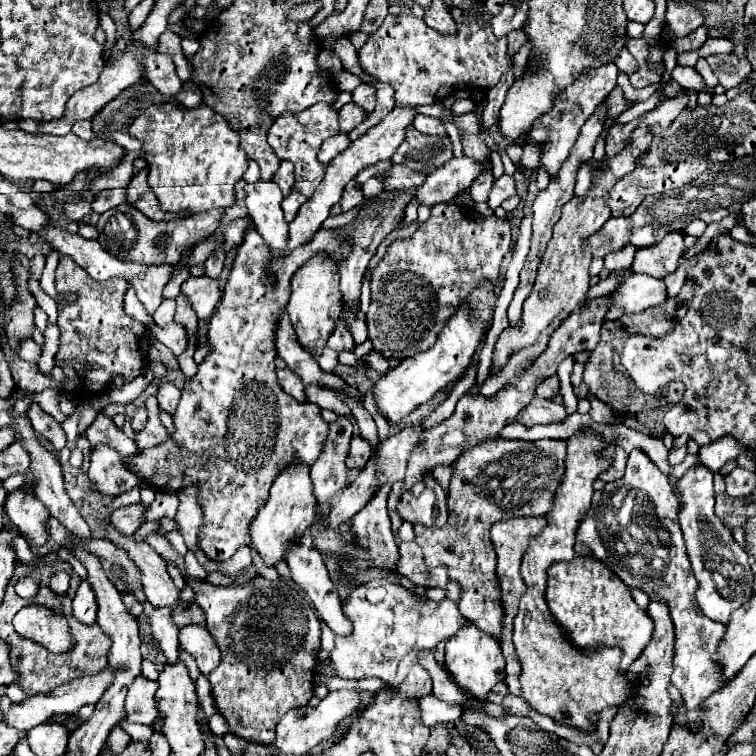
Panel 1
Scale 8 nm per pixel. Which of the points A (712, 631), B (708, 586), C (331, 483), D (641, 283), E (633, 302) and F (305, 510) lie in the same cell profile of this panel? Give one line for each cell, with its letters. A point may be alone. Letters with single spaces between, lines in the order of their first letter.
A
B
C
D E
F

